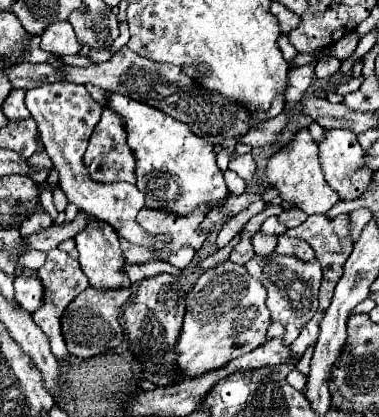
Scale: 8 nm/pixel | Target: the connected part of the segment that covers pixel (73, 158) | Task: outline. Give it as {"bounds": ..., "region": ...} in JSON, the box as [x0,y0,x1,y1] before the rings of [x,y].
{"bounds":[25,82,167,248],"region":[[[53,82],[47,86],[31,88],[25,94],[25,106],[29,108],[33,120],[37,122],[39,136],[45,144],[45,150],[49,158],[53,160],[55,170],[59,172],[59,186],[67,194],[69,202],[75,204],[79,210],[85,210],[93,214],[95,218],[111,224],[119,236],[125,240],[147,246],[147,248],[159,248],[161,242],[167,238],[153,238],[141,230],[139,224],[135,224],[135,214],[143,208],[145,200],[143,194],[137,190],[135,184],[99,184],[91,180],[87,174],[87,168],[83,166],[83,154],[89,144],[89,136],[95,128],[95,122],[99,122],[103,106],[97,104],[83,84],[73,82]]]}

